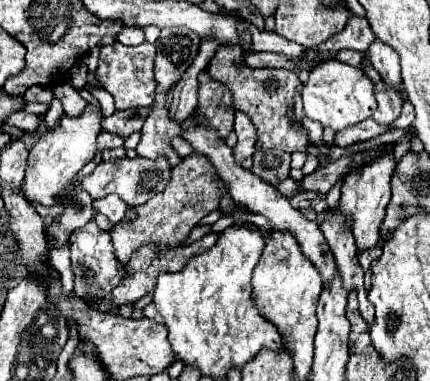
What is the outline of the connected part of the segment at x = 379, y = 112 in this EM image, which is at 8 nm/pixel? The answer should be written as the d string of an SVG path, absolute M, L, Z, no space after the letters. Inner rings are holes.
M367 64L365 66L365 74L373 80L375 84L375 98L377 98L377 110L373 114L373 120L377 124L383 126L391 126L401 112L401 104L403 104L403 96L395 94L395 90L391 90L389 86L383 86L383 80L379 78L379 74Z

